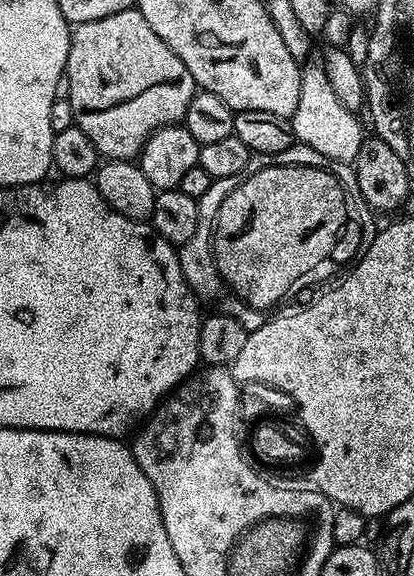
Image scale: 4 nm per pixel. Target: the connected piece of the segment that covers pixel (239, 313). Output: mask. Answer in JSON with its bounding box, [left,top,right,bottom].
[177,177,267,333]

